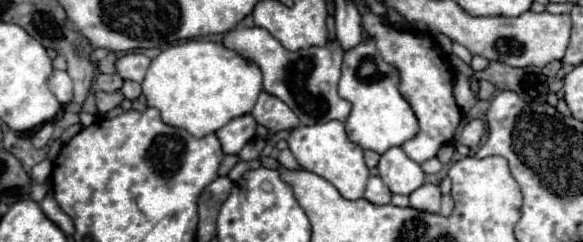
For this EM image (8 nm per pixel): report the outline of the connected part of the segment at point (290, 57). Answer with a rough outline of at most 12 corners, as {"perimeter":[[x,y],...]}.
{"perimeter":[[260,27],[222,43],[302,125],[346,121],[338,41],[296,53]]}

